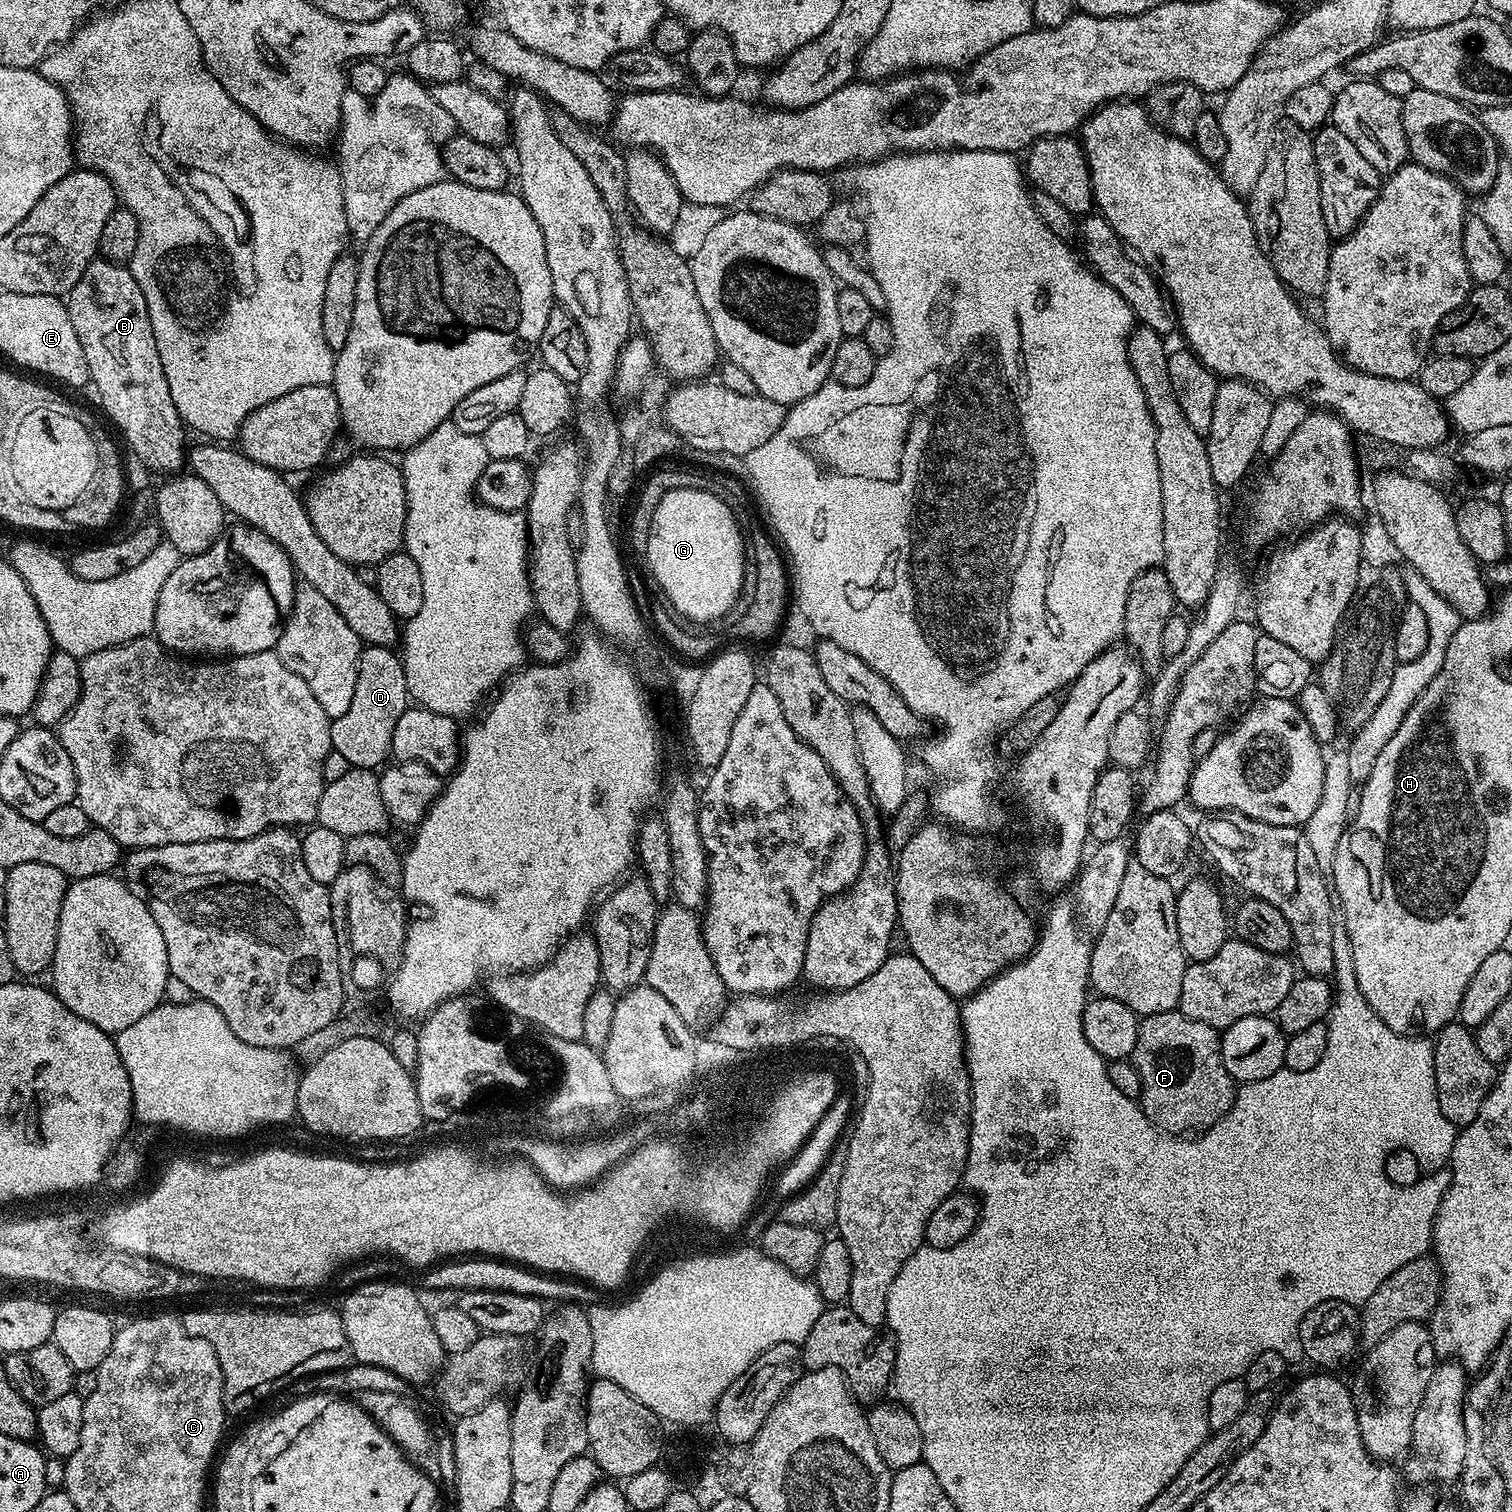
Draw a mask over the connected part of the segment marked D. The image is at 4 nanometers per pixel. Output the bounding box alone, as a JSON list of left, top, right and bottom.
[332,644,410,770]

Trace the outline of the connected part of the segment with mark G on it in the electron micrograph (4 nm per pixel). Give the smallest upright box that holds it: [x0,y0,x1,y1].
[648,486,744,622]

